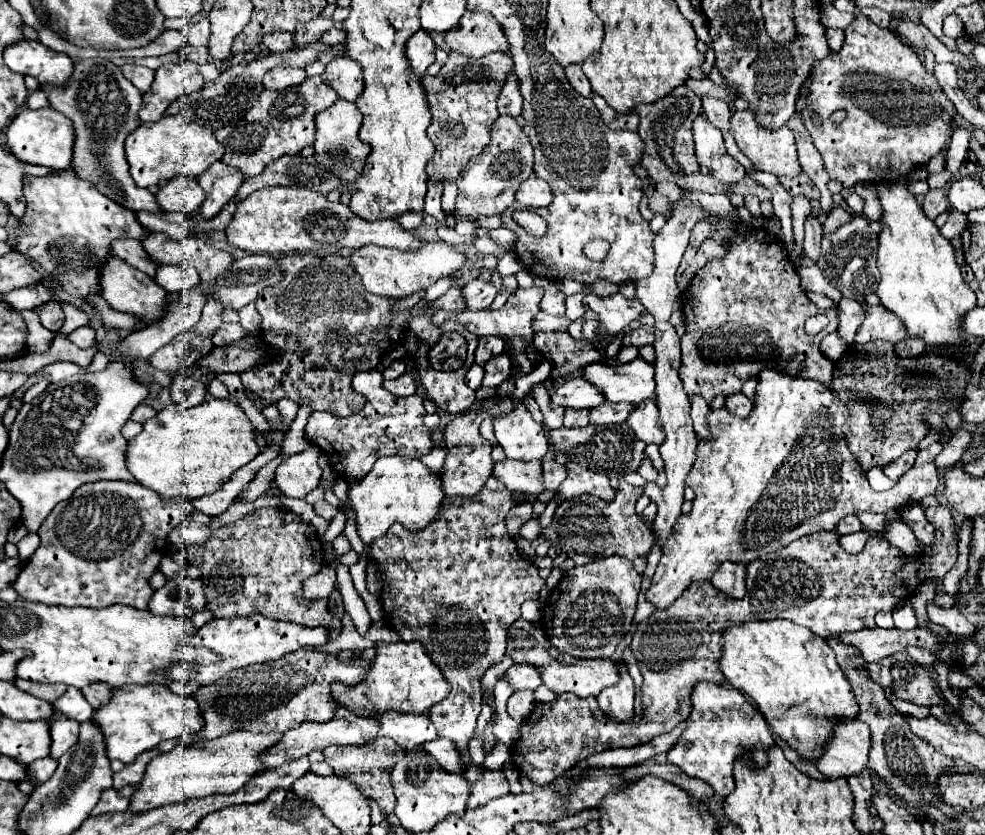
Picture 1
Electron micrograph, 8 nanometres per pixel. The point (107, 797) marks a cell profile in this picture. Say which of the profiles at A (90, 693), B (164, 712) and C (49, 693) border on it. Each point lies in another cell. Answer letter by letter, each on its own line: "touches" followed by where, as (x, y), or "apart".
A: apart
B: apart
C: apart

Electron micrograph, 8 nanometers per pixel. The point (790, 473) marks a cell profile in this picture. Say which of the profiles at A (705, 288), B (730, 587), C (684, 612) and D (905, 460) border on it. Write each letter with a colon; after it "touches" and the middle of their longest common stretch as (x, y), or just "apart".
A: touches (792, 374)
B: touches (725, 561)
C: touches (792, 541)
D: touches (910, 468)

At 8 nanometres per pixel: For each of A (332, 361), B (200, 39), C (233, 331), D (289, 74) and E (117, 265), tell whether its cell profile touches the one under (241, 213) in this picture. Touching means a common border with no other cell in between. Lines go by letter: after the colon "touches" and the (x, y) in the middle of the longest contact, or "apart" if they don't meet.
A: touches (310, 252)
B: apart
C: apart
D: apart
E: apart

